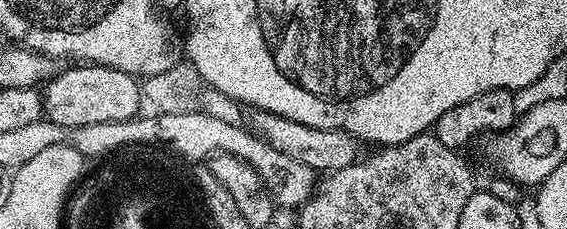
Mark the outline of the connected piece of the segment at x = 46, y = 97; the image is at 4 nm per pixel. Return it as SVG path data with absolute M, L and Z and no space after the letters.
M105 65L80 66L84 67L59 70L45 80L40 98L47 120L58 126L77 129L97 123L124 122L135 118L142 111L142 91L138 88L139 80L135 76Z

